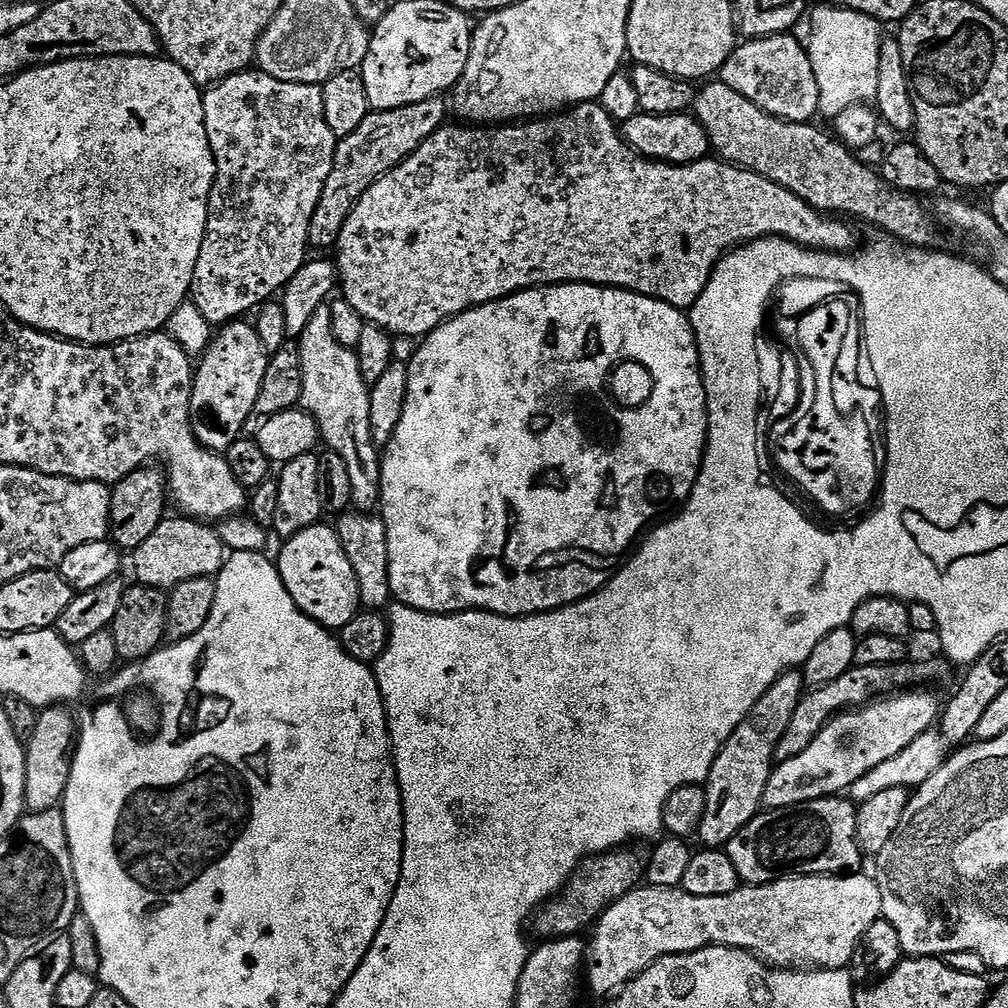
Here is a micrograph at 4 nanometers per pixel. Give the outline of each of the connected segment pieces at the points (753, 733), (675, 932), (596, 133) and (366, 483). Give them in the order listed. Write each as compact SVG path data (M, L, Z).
M803 671L784 672L774 686L767 688L762 698L758 698L748 717L734 734L730 734L726 746L722 746L704 788L706 814L698 833L698 840L704 848L723 849L762 811L766 782L770 782L776 760L776 747L778 742L782 742L782 734L786 734L786 726L790 726L790 718L794 718L794 710L798 710L798 702L805 691Z
M837 874L835 876L785 876L775 880L773 884L757 884L755 886L742 886L734 894L722 894L722 898L698 898L694 894L685 892L683 887L677 888L656 888L651 886L637 886L632 891L626 893L620 900L616 900L605 910L596 921L594 931L596 937L593 938L592 944L586 948L586 984L593 988L598 995L603 998L611 997L619 993L624 985L630 983L638 974L642 974L658 958L663 956L673 956L674 954L686 954L694 950L702 950L710 946L726 946L727 948L741 948L747 952L752 952L759 956L765 964L774 968L795 968L797 970L815 970L818 968L848 968L851 960L857 959L858 953L862 948L864 935L874 926L874 922L881 919L884 915L882 910L882 894L880 885L875 879L872 880L865 874Z
M599 102L577 104L559 114L536 118L531 122L516 122L511 126L460 127L464 128L439 128L429 140L418 146L412 156L407 156L381 180L373 182L352 207L335 246L337 256L334 256L334 263L338 269L338 288L343 299L354 306L354 310L358 310L364 321L385 328L393 336L423 338L438 325L445 324L468 308L477 308L491 300L500 300L525 288L538 288L545 284L603 284L610 288L626 288L629 292L653 296L655 300L688 310L702 290L706 290L706 282L710 282L717 262L729 250L741 244L751 244L753 240L762 240L766 236L783 236L785 240L793 240L803 248L822 252L848 254L857 247L856 236L848 225L851 223L811 208L805 200L798 198L798 194L790 194L790 190L770 182L765 176L737 168L719 158L696 160L693 164L662 164L658 160L644 159L624 143L617 121Z
M331 307L319 308L310 318L310 326L298 337L302 354L302 398L299 407L309 412L320 431L320 439L331 451L346 462L346 470L350 470L350 490L352 491L352 508L358 512L375 513L380 503L380 466L382 463L378 445L374 442L370 430L370 386L362 378L362 370L358 366L355 351L338 342L334 338L334 330L330 326Z

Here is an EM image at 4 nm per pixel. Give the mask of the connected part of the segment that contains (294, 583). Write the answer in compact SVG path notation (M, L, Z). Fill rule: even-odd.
M321 522L287 537L280 548L280 560L275 561L282 582L294 598L294 602L312 620L318 621L323 628L339 630L361 611L358 594L358 578L354 578L354 566L342 550L335 527Z

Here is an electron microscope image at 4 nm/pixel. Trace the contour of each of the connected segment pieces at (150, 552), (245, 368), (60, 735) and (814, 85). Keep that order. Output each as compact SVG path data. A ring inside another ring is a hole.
M196 518L180 519L184 520L164 519L142 546L131 549L135 583L170 590L182 582L190 582L190 578L215 577L224 567L226 547L219 531Z
M243 319L223 325L213 335L212 345L204 351L202 359L194 372L192 381L192 429L200 443L214 452L227 453L233 442L241 439L244 423L253 419L258 402L258 390L262 390L262 378L266 378L268 353L258 338L255 327L251 323L244 324Z
M53 706L43 709L37 715L34 734L26 741L26 802L25 809L28 812L41 812L51 808L60 808L64 795L66 794L66 782L70 782L70 770L72 769L72 758L74 745L78 740L78 720L71 716L69 709L64 706Z
M792 34L763 36L737 43L730 58L726 58L720 68L719 83L738 90L742 98L750 98L754 106L766 110L771 116L799 124L815 121L820 111L818 78L814 78L814 66L810 66L807 47L794 37Z

